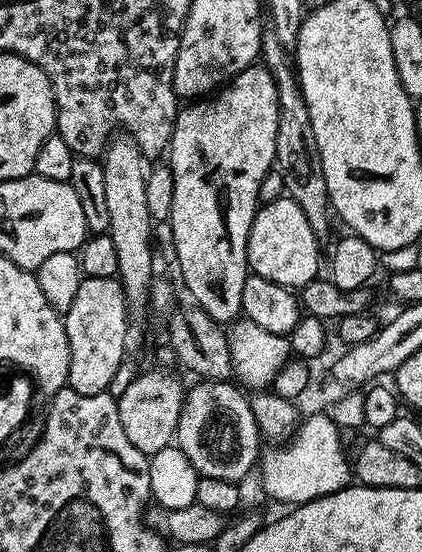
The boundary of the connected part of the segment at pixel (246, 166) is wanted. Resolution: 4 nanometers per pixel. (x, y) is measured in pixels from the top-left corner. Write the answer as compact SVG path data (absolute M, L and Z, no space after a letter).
M254 64L239 72L234 78L224 83L212 96L202 97L200 100L190 101L182 105L177 112L177 119L173 125L173 135L169 141L167 151L167 165L174 178L174 199L171 200L167 221L174 230L175 250L178 253L176 269L181 269L181 278L189 289L189 294L194 303L200 306L207 316L211 316L216 322L229 324L241 314L241 301L243 300L243 284L250 273L249 257L247 256L247 244L253 218L257 215L259 203L259 184L263 176L274 169L275 160L275 132L279 132L279 92L271 72L263 64Z

